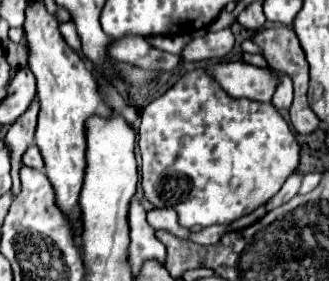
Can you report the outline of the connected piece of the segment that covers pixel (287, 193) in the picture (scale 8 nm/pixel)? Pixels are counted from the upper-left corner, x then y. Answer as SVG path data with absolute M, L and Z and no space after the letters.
M294 173L294 175L290 175L290 179L282 185L282 189L280 189L280 193L276 195L276 197L272 197L268 203L266 203L266 211L272 211L272 209L276 209L276 207L280 207L280 205L284 205L286 201L290 201L296 193L298 193L298 189L300 189L300 183L302 183L302 175L300 173Z

